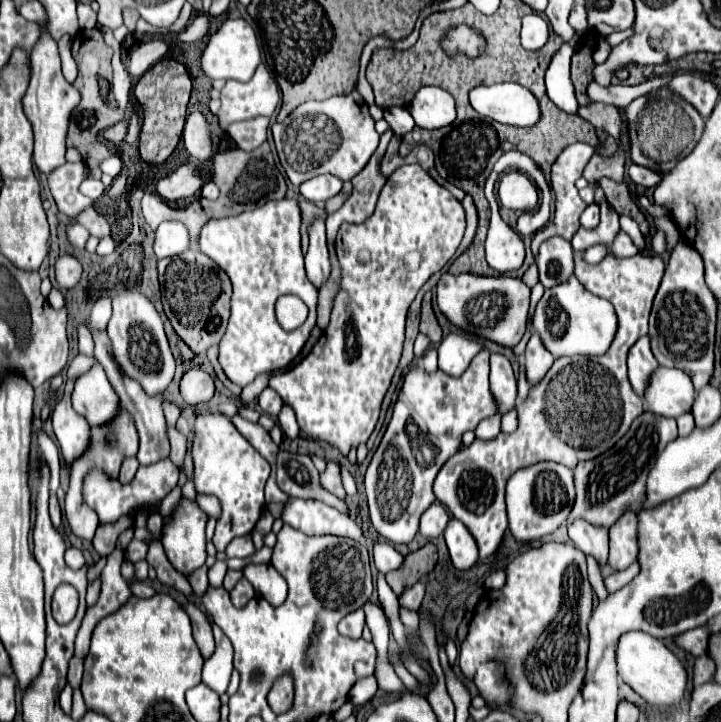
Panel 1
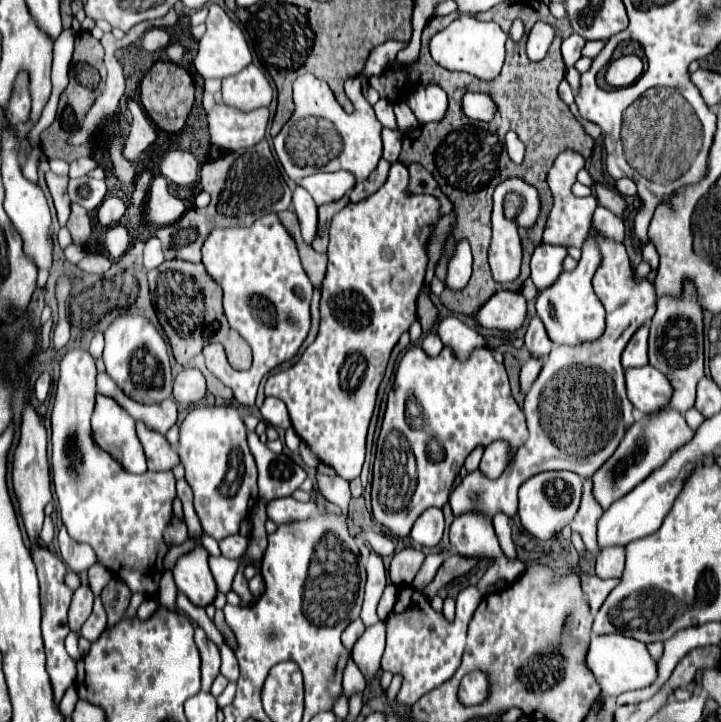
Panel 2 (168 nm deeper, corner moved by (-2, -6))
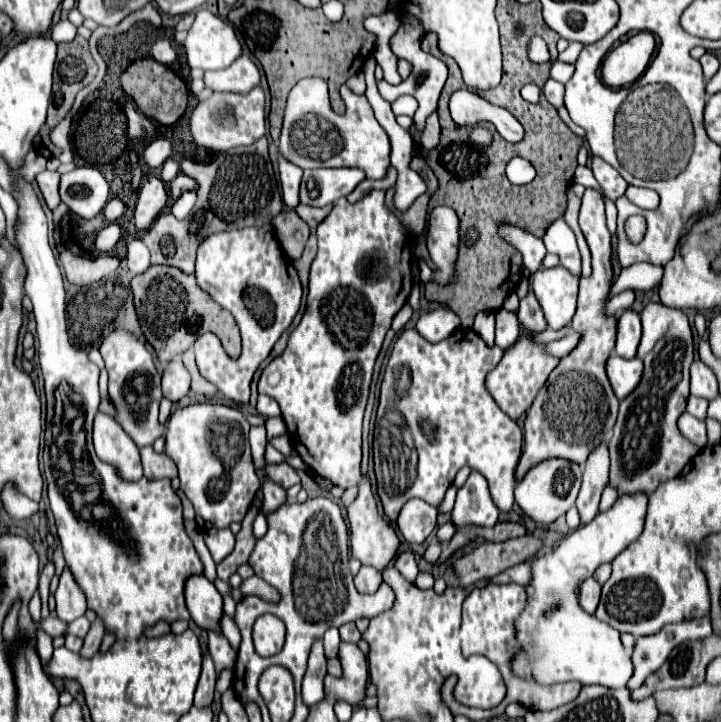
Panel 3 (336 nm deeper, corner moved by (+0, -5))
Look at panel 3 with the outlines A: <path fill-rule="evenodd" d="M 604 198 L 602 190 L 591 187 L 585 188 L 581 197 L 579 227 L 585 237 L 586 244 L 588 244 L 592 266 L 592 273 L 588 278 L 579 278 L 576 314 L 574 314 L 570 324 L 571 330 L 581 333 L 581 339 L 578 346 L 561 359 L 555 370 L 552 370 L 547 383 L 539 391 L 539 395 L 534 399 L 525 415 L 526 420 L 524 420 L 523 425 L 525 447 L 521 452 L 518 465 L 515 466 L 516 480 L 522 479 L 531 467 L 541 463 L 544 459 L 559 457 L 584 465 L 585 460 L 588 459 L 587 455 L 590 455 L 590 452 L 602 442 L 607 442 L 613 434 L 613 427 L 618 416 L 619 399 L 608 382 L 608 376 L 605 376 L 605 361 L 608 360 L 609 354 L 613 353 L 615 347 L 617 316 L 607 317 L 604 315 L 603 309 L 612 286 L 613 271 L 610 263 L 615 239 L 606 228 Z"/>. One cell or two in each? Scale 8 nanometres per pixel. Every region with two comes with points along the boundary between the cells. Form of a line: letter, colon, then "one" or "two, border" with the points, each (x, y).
A: one

